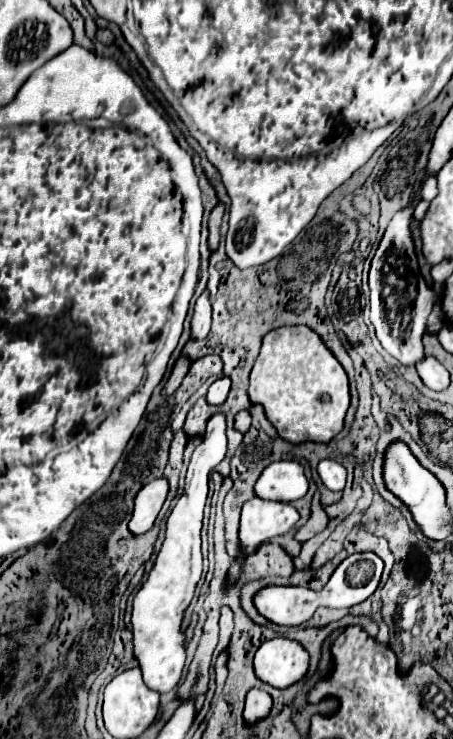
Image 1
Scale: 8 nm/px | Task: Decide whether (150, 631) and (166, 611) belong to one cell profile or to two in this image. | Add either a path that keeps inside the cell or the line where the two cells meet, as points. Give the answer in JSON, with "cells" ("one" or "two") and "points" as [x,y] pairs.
{"cells":"one","points":[[159,619]]}

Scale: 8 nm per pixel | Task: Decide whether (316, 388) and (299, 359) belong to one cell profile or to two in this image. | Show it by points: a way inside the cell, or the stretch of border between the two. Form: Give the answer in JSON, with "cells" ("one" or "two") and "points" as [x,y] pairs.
{"cells":"one","points":[[308,376]]}

